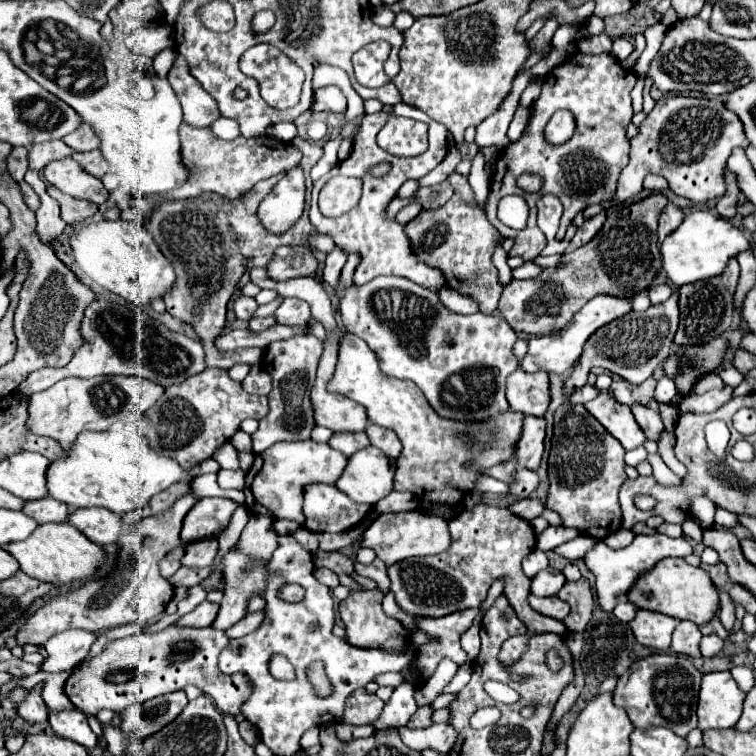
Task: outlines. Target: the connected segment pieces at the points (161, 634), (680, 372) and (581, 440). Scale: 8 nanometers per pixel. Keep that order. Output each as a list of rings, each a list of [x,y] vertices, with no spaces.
[[[168,625],[162,631],[150,633],[142,629],[136,635],[110,641],[106,649],[84,661],[66,681],[66,697],[84,713],[96,715],[100,709],[124,711],[132,703],[144,703],[158,695],[174,693],[186,685],[198,687],[216,701],[220,711],[238,715],[242,703],[252,693],[252,683],[246,675],[224,675],[218,669],[218,653],[230,637],[214,627],[178,627]]]
[[[716,337],[704,345],[678,345],[662,363],[662,371],[666,377],[674,379],[678,395],[688,395],[702,375],[720,369],[726,359],[726,349],[726,337]]]
[[[564,403],[554,413],[554,437],[548,457],[550,491],[546,507],[564,519],[564,527],[574,527],[586,535],[604,539],[620,529],[622,515],[618,491],[626,481],[624,449],[584,405]]]

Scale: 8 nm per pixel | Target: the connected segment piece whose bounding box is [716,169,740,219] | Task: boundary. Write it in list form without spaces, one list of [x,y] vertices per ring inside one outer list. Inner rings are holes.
[[[726,169],[726,183],[728,183],[728,189],[726,193],[720,197],[720,201],[716,203],[716,213],[722,217],[722,219],[732,219],[736,215],[736,201],[738,201],[738,195],[740,195],[740,189],[736,185],[736,177]]]

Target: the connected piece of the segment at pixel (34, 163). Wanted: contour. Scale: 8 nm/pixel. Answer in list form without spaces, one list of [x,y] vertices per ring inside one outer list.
[[[46,141],[40,145],[32,145],[30,149],[30,169],[44,169],[48,163],[56,159],[70,157],[74,153],[72,147],[68,147],[64,141]]]

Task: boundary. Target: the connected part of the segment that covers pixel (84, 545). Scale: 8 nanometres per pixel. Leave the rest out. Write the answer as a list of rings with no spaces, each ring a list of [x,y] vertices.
[[[70,523],[40,525],[26,541],[4,545],[4,549],[18,559],[20,569],[24,573],[48,583],[72,583],[90,579],[106,561],[106,551],[100,545],[92,543],[84,533],[80,533]]]

